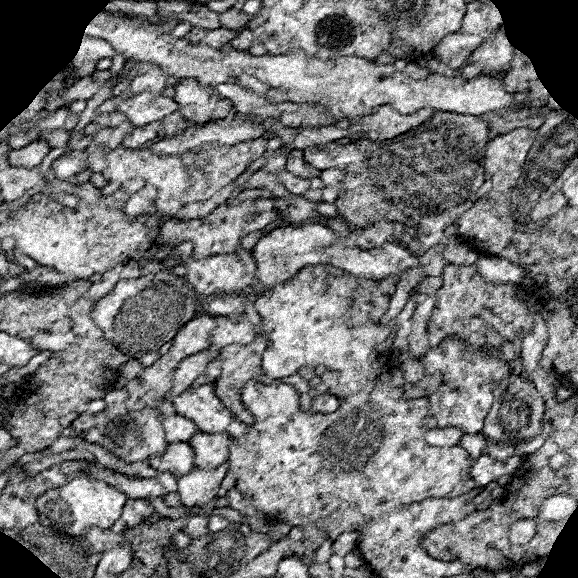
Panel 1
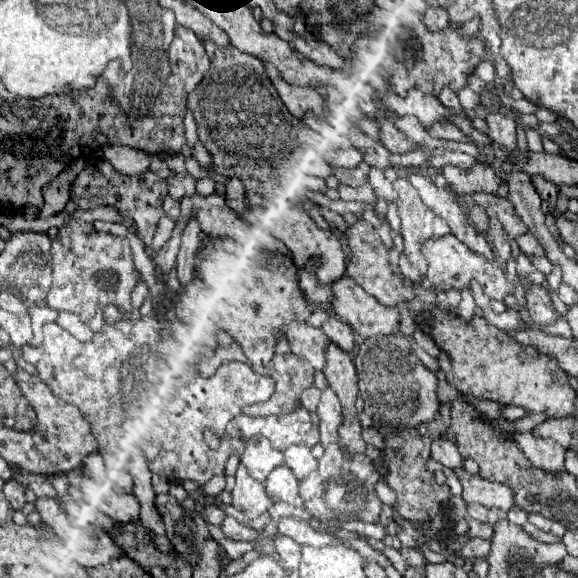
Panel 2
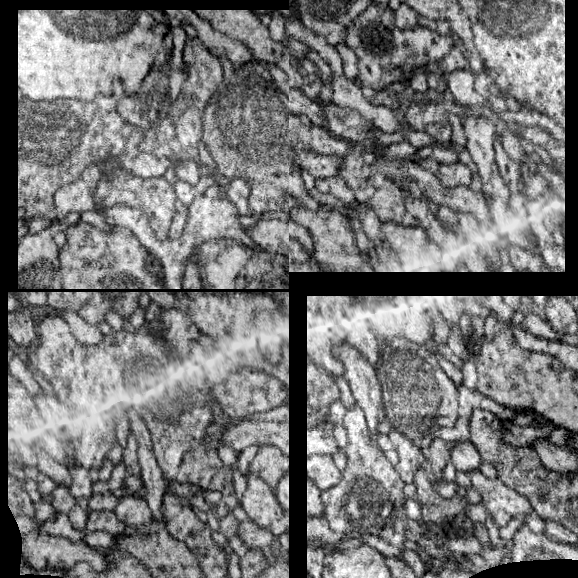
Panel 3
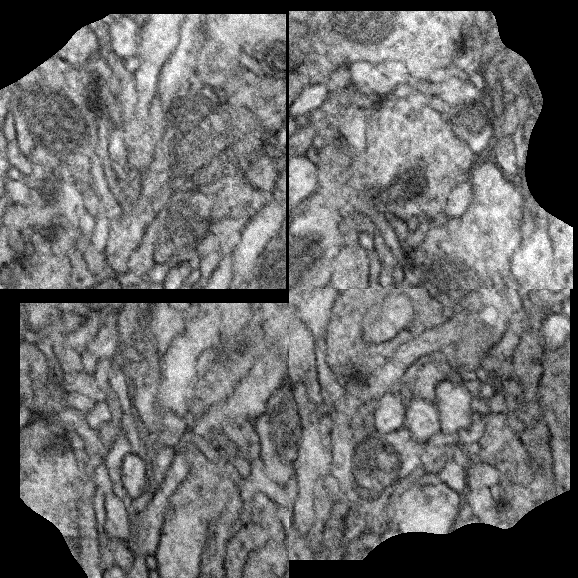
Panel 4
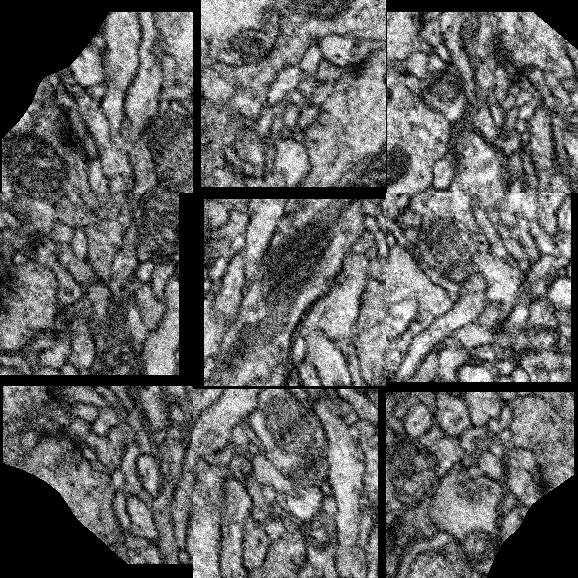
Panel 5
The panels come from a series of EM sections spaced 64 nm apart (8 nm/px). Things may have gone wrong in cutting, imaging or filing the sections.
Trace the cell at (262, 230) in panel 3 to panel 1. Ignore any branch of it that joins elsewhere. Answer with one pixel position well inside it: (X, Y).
(279, 255)

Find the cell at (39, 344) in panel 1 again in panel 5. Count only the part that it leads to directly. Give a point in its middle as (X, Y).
(303, 503)

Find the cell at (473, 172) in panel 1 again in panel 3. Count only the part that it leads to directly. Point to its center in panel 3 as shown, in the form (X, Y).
(251, 130)

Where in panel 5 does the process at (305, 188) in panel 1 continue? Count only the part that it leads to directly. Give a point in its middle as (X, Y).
(160, 274)

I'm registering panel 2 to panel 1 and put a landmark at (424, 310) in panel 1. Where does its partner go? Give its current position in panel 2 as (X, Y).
(162, 233)

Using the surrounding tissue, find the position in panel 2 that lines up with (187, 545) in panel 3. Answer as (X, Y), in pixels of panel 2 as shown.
(174, 540)

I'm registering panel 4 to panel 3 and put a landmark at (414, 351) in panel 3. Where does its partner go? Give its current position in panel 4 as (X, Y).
(270, 411)

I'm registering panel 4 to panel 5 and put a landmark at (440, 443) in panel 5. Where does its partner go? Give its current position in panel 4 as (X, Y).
(407, 444)

